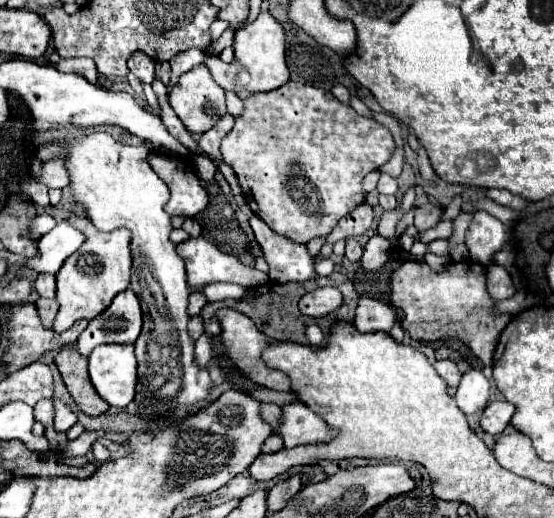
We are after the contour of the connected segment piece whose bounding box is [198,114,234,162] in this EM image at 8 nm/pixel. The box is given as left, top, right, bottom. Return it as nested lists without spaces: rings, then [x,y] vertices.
[[[226,114],[226,118],[222,118],[222,122],[214,126],[214,130],[208,130],[206,134],[202,134],[202,138],[198,140],[198,150],[216,162],[224,162],[220,154],[220,140],[232,130],[232,126],[234,126],[234,118]]]

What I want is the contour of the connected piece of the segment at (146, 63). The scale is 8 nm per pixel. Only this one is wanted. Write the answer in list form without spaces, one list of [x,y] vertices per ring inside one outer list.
[[[142,52],[128,58],[128,68],[144,84],[150,84],[154,80],[154,60]]]

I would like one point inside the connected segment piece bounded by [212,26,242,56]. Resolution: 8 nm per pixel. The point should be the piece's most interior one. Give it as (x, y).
(226, 40)

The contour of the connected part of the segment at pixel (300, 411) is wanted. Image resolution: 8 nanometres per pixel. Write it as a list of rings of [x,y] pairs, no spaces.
[[[300,402],[282,406],[282,420],[274,432],[284,440],[286,448],[294,448],[298,444],[320,444],[334,436],[326,422]]]

